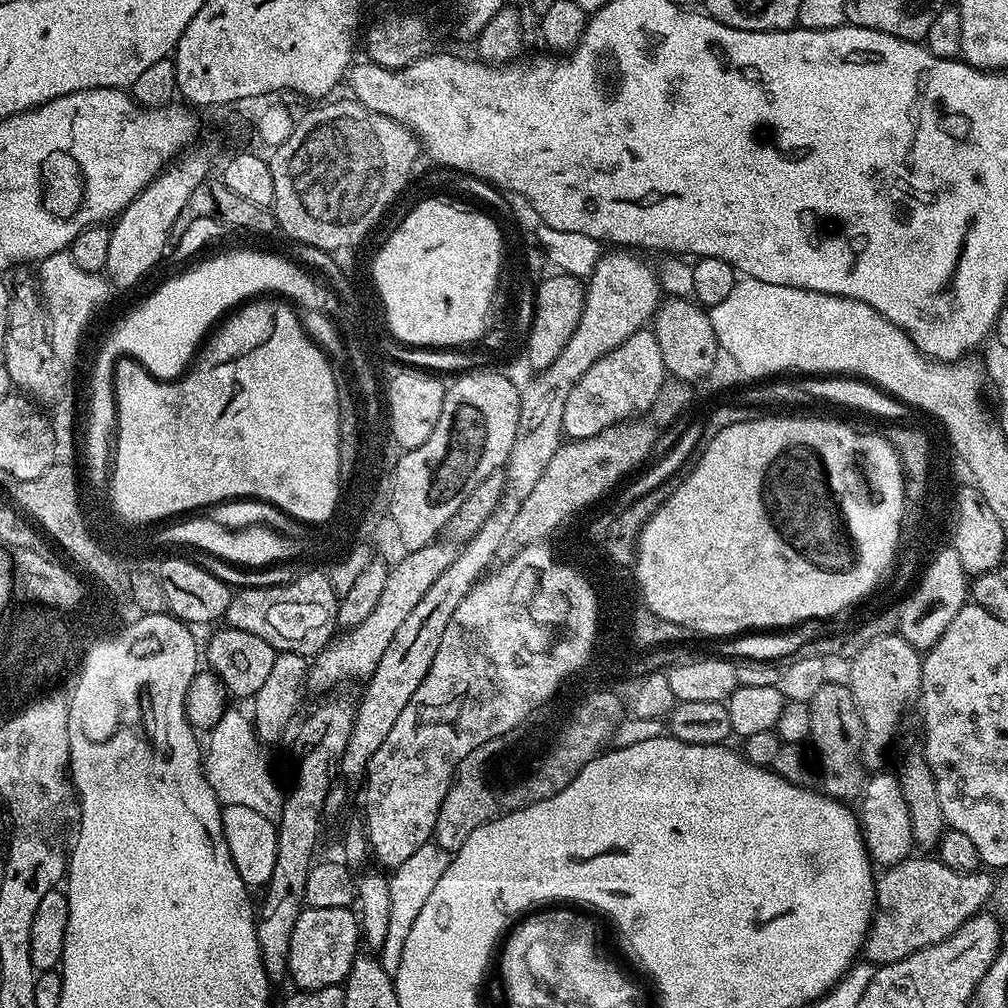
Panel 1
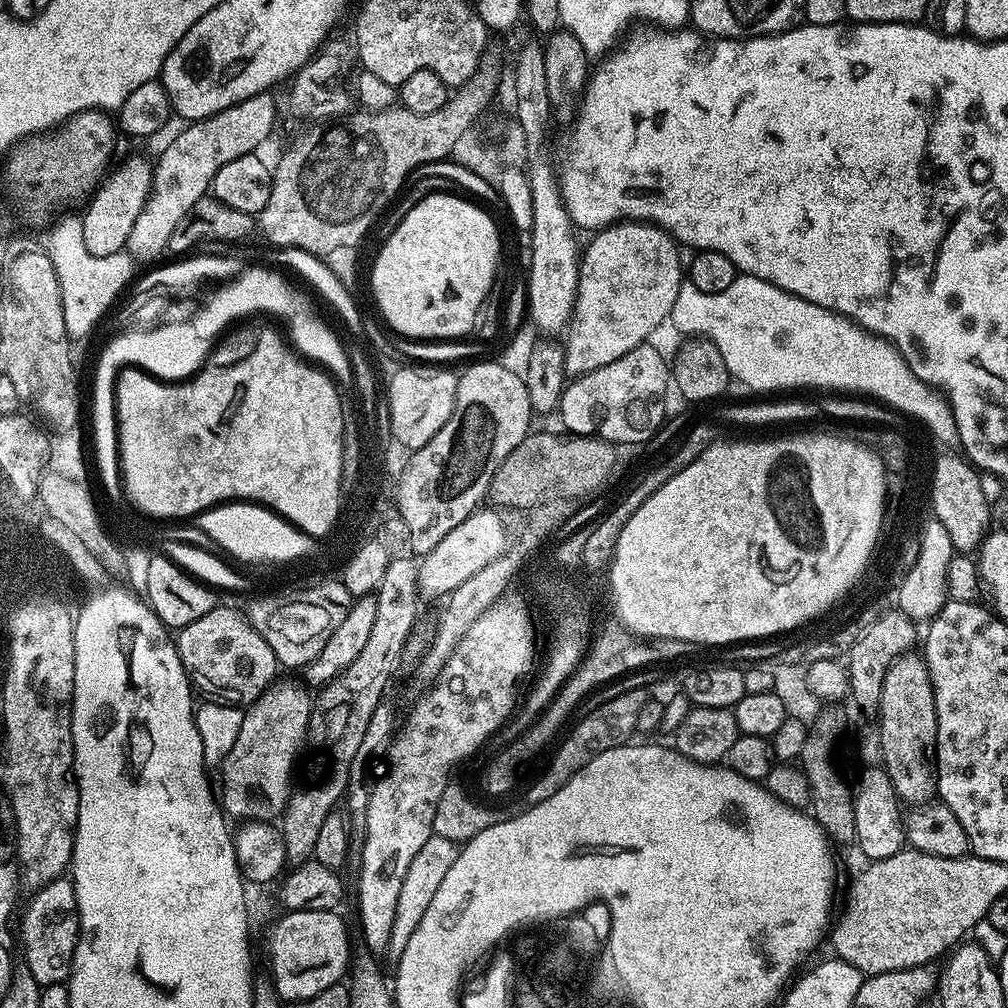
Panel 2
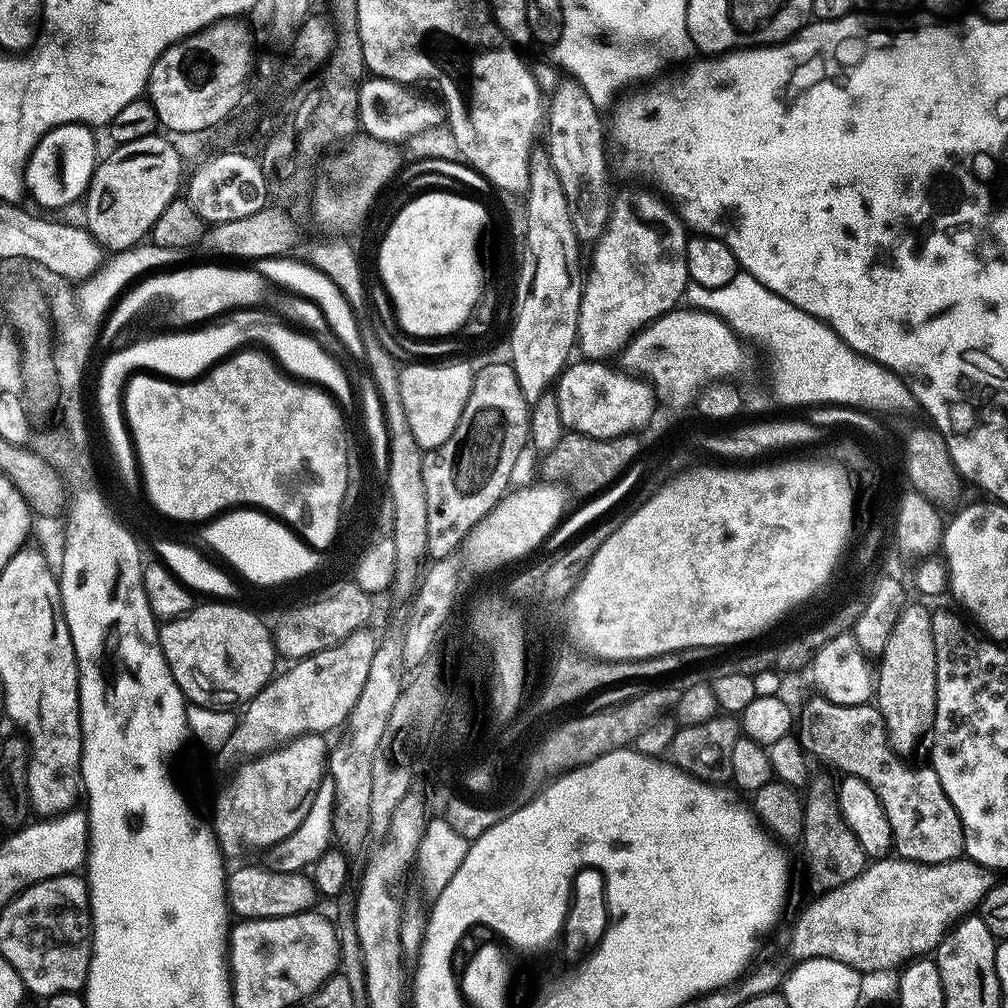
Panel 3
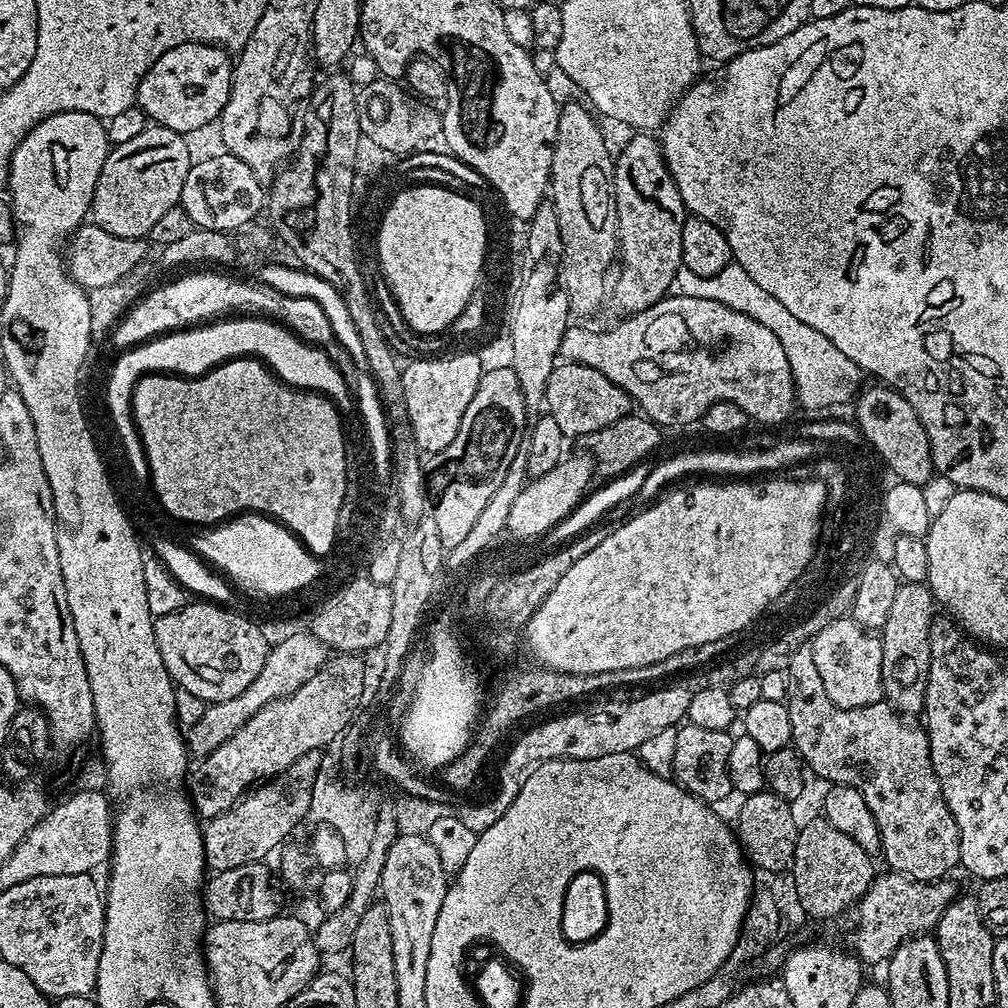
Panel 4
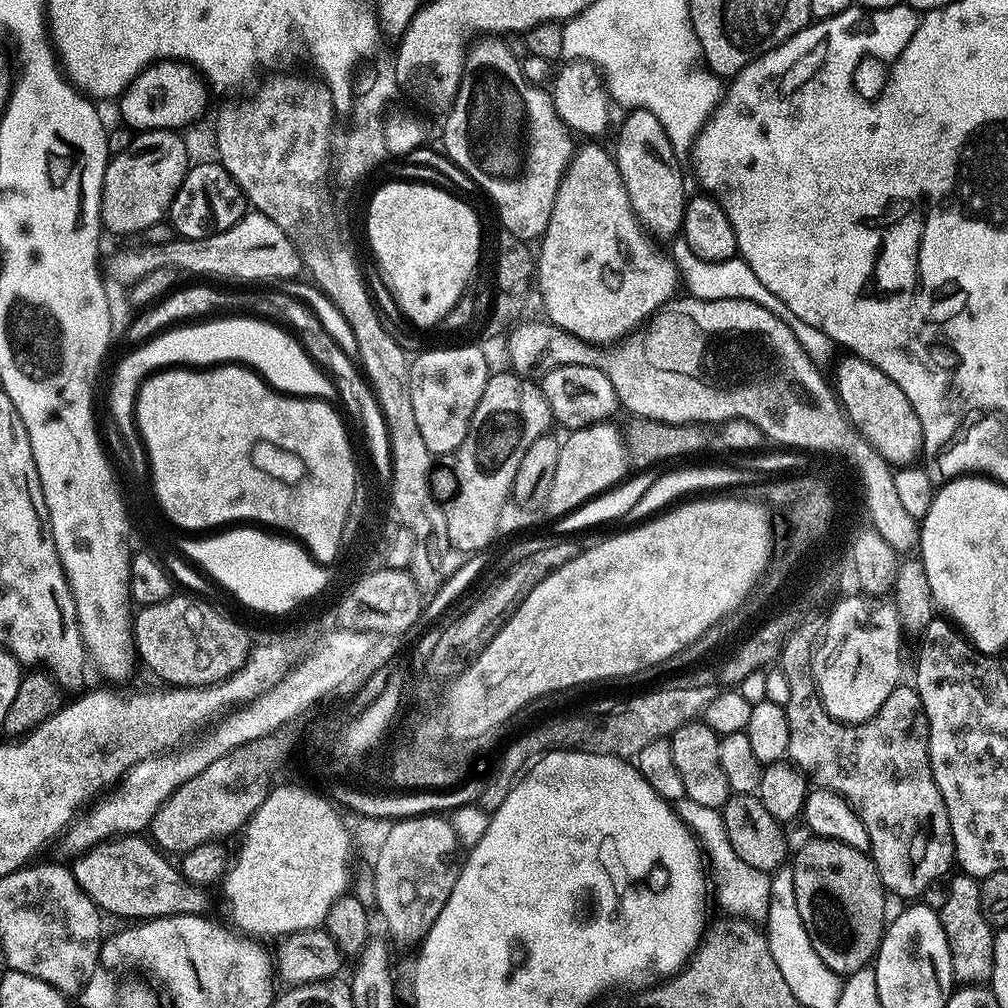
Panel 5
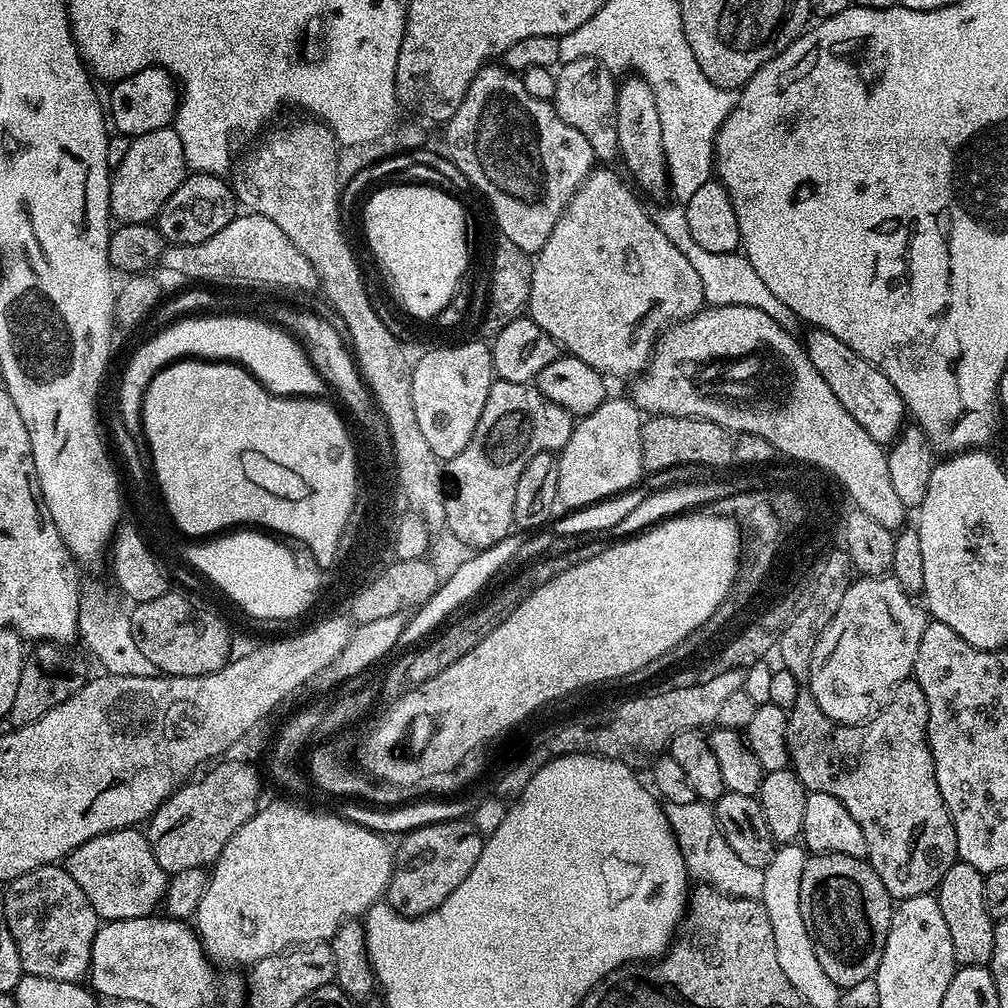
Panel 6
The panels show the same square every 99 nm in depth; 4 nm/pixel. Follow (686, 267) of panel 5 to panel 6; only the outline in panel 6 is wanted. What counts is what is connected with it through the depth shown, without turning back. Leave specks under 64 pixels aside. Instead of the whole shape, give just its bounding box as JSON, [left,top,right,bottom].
[654,202,798,330]

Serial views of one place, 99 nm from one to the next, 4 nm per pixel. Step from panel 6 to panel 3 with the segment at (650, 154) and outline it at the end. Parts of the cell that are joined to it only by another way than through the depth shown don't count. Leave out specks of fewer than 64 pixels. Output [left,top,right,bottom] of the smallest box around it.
[576,192,688,362]

